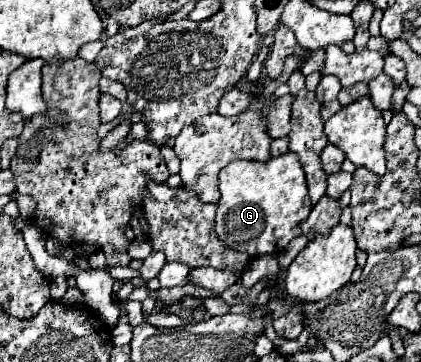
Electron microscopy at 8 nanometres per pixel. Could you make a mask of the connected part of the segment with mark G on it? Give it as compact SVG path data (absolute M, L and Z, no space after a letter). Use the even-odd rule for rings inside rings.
M292 152L266 162L228 162L218 174L218 190L216 234L228 248L246 252L248 256L282 252L292 238L300 236L300 222L306 220L312 210L302 164Z

